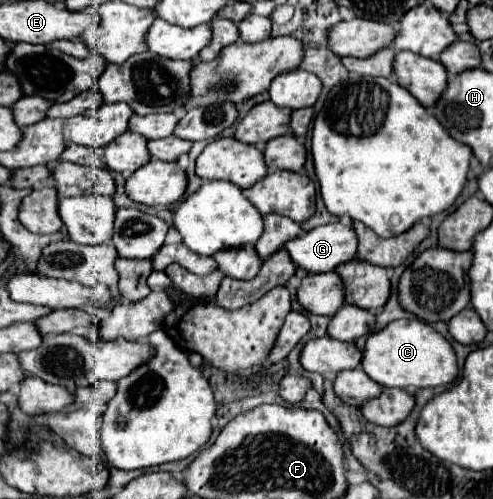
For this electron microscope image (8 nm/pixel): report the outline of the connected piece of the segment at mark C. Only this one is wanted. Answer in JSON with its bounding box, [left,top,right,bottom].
[363,319,459,387]

